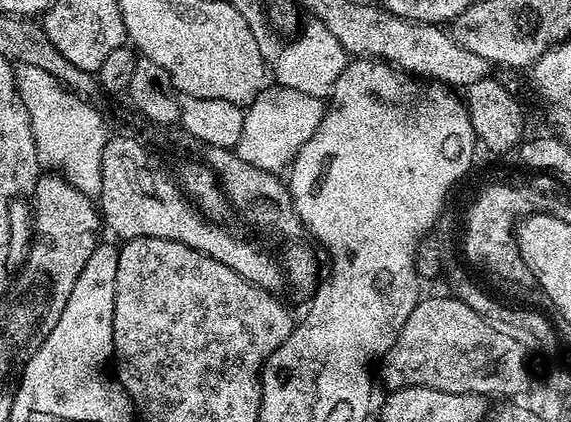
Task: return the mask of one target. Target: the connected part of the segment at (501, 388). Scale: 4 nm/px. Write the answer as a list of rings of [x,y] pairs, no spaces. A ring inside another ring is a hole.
[[[434,295],[431,299],[419,298],[416,309],[412,309],[412,317],[404,321],[404,329],[400,329],[400,337],[380,364],[382,379],[387,383],[390,391],[399,391],[405,387],[427,387],[440,389],[444,393],[515,397],[525,392],[532,383],[530,367],[526,364],[528,351],[525,346],[516,342],[515,336],[509,330],[501,331],[501,329],[503,329],[501,326],[475,313],[460,298],[449,299],[446,295]]]

